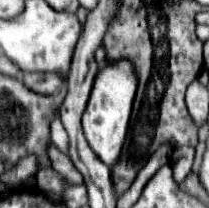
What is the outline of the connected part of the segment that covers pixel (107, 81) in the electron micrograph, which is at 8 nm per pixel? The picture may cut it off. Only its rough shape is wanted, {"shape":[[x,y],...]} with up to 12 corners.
{"shape":[[133,65],[95,77],[83,133],[109,167],[121,155],[135,89]]}

